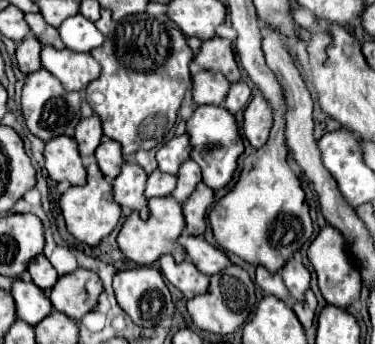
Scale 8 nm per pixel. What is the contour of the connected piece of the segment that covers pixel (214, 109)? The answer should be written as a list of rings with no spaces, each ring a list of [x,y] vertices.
[[[197,106],[193,116],[187,120],[187,134],[191,142],[191,160],[201,166],[203,182],[213,190],[225,188],[233,178],[237,158],[243,154],[243,140],[239,136],[239,128],[233,114],[223,106]]]

